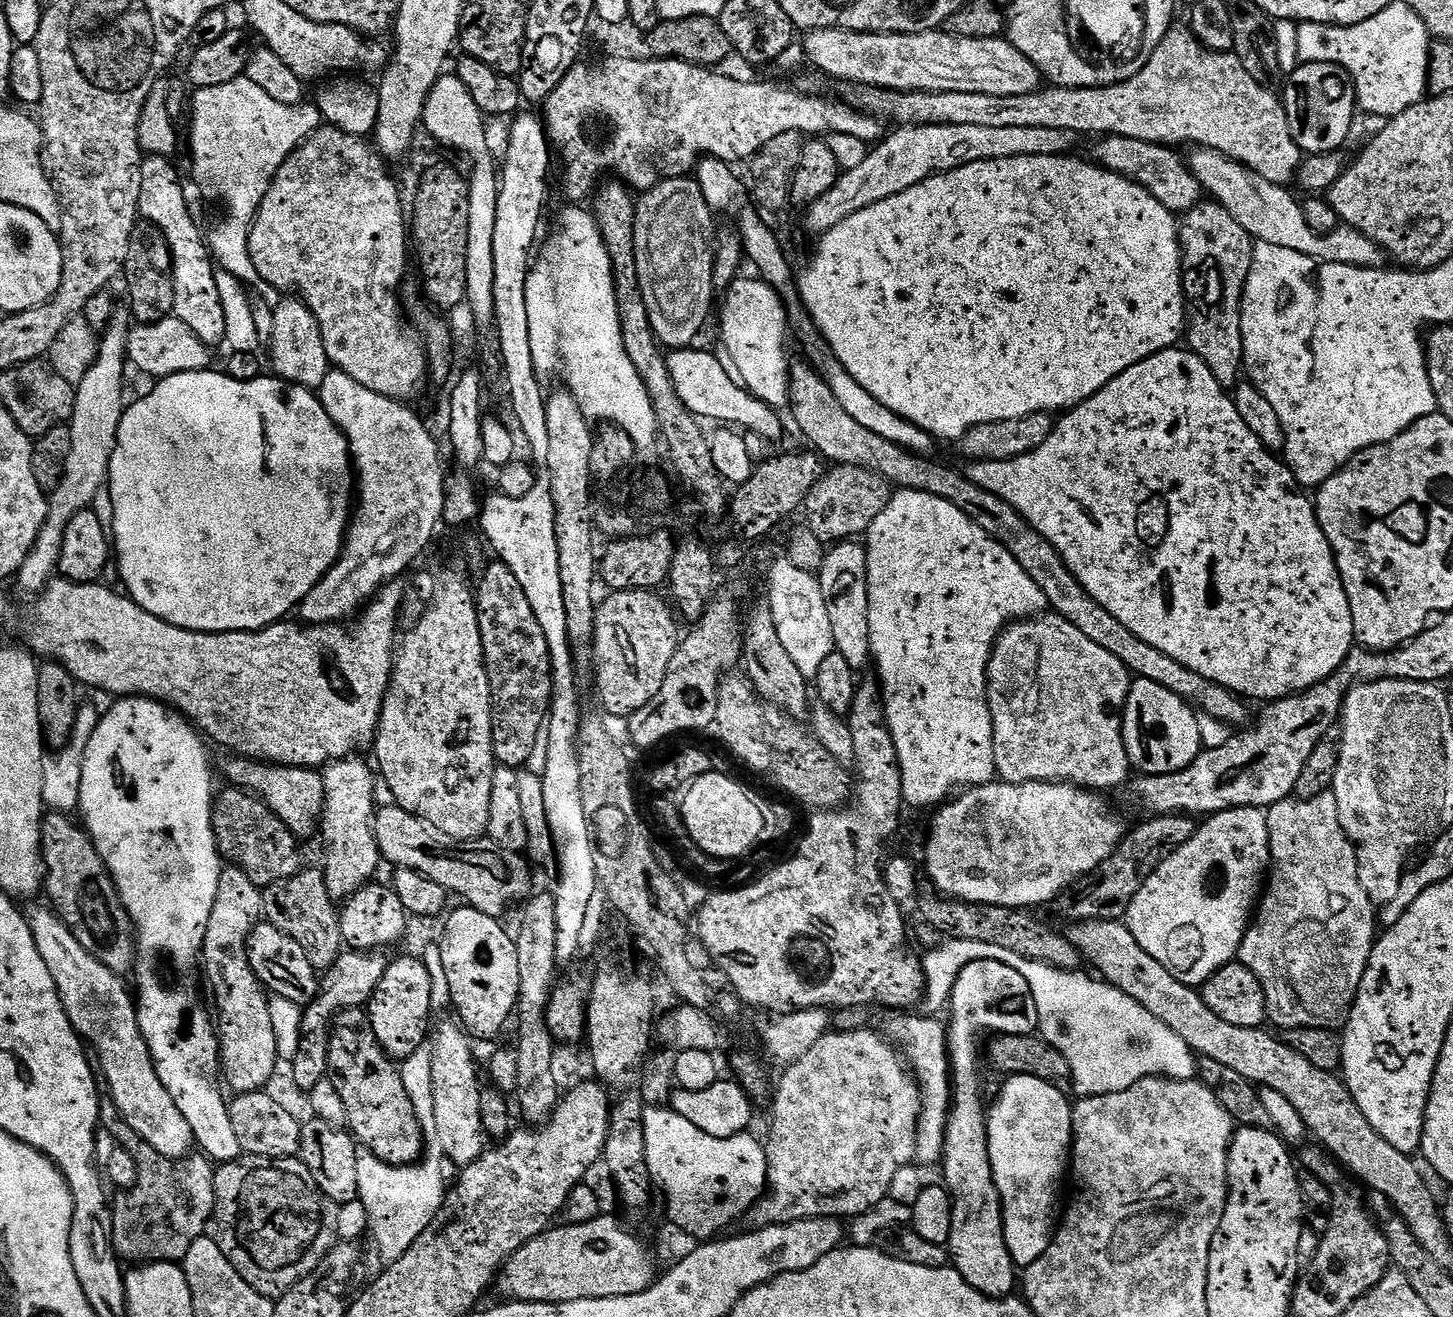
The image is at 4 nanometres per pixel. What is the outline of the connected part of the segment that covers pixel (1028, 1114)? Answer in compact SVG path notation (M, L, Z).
M1009 1076L996 1105L987 1109L988 1149L1004 1207L1004 1237L1017 1269L1029 1268L1050 1246L1058 1227L1056 1203L1069 1175L1072 1158L1072 1104L1050 1082Z

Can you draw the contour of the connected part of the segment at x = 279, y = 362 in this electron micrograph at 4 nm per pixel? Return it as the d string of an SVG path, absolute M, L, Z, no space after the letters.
M296 296L283 297L273 309L273 326L269 336L272 344L273 373L280 379L292 384L306 386L318 390L325 381L326 374L331 371L331 364L326 354L322 332L317 319L303 300Z

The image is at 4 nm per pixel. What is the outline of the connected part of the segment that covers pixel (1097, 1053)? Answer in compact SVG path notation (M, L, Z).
M950 940L943 941L944 946L940 950L936 950L923 957L924 966L924 998L922 1008L925 1013L936 1014L939 1008L947 1009L949 1007L952 991L954 990L954 982L962 974L962 970L966 970L966 966L970 966L970 962L978 962L979 960L993 960L994 962L1002 962L1006 966L1010 966L1014 970L1018 970L1018 974L1022 974L1022 978L1026 978L1026 982L1030 986L1030 994L1034 994L1034 1002L1038 1006L1038 1018L1040 1026L1039 1035L1050 1042L1050 1046L1054 1046L1062 1054L1062 1058L1066 1058L1066 1062L1070 1062L1070 1070L1072 1071L1072 1083L1074 1092L1077 1097L1085 1096L1101 1096L1107 1092L1121 1092L1130 1086L1134 1086L1139 1080L1145 1080L1148 1076L1162 1076L1174 1080L1191 1080L1198 1072L1198 1057L1190 1046L1186 1046L1186 1042L1182 1042L1182 1038L1178 1038L1178 1034L1174 1034L1174 1030L1170 1030L1170 1026L1166 1026L1162 1022L1158 1022L1158 1018L1154 1018L1154 1014L1150 1014L1150 1010L1146 1010L1138 1002L1134 1002L1134 998L1130 998L1126 994L1122 994L1122 990L1112 987L1111 984L1103 979L1095 978L1091 980L1088 976L1083 976L1083 971L1064 972L1060 968L1052 968L1048 964L1042 962L1034 962L1030 958L1022 958L1022 954L1010 954L1010 950L1002 950L1002 946L986 946L986 942L970 942L969 940Z

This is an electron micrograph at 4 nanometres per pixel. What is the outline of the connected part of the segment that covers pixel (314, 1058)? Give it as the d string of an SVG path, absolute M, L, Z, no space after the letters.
M355 950L341 951L334 966L330 966L323 973L320 993L303 1009L302 1038L298 1042L298 1054L294 1054L290 1068L293 1082L304 1094L311 1094L314 1086L318 1086L318 1082L322 1082L329 1075L328 1038L334 1018L351 1008L363 1009L370 1002L374 990L378 990L378 984L382 982L384 972L389 966L389 961L380 956L383 955Z

